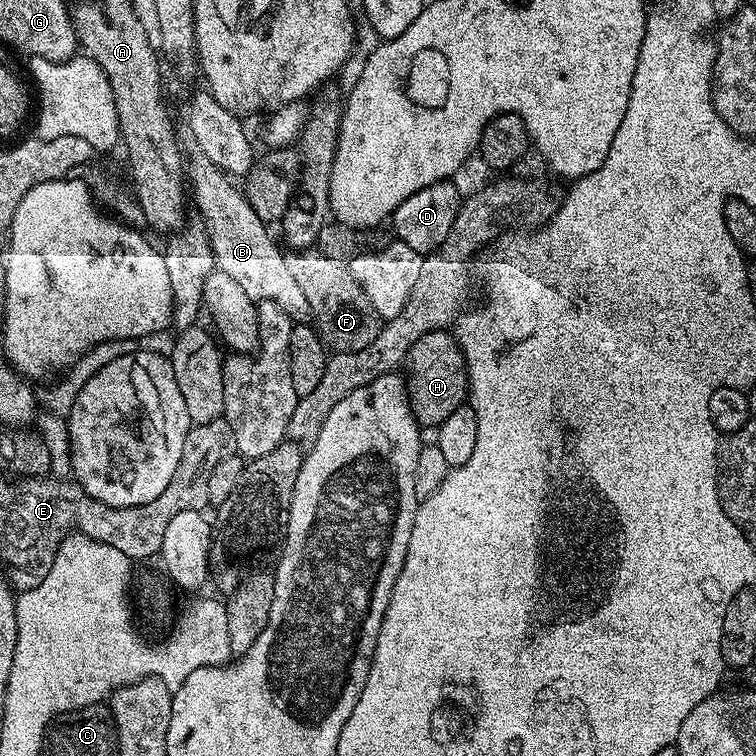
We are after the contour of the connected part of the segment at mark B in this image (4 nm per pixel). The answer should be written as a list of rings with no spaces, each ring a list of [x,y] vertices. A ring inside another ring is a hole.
[[[193,151],[186,160],[186,176],[196,187],[195,208],[207,220],[209,238],[213,246],[213,254],[216,256],[216,268],[219,271],[230,274],[242,291],[257,302],[269,300],[278,302],[282,310],[291,316],[293,321],[300,322],[309,315],[308,299],[298,286],[294,274],[290,274],[288,256],[285,249],[272,241],[269,225],[254,214],[250,202],[244,196],[239,187],[236,188],[225,172],[210,162],[199,151]],[[284,251],[284,252],[283,252]],[[305,315],[305,316],[304,316]]]

